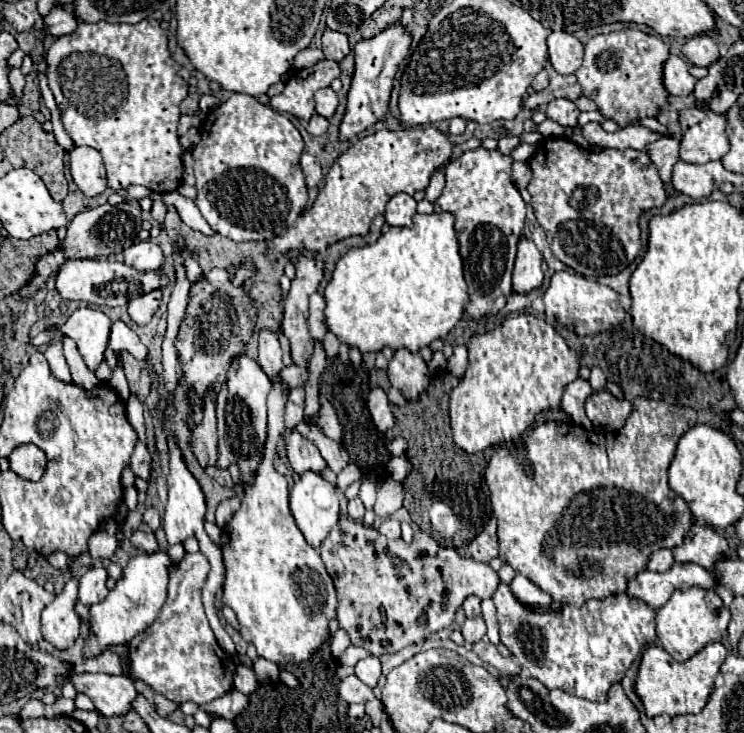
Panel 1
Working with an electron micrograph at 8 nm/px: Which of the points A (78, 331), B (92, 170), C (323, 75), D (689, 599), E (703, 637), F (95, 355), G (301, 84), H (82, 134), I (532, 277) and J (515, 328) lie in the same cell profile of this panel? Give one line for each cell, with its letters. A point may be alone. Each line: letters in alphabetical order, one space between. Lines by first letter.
A F
B
C G
D E
H
I
J

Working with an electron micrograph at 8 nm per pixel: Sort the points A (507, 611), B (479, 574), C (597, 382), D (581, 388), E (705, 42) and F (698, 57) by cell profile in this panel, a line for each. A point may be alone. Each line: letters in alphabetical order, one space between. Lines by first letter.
A
B
C
D
E F

